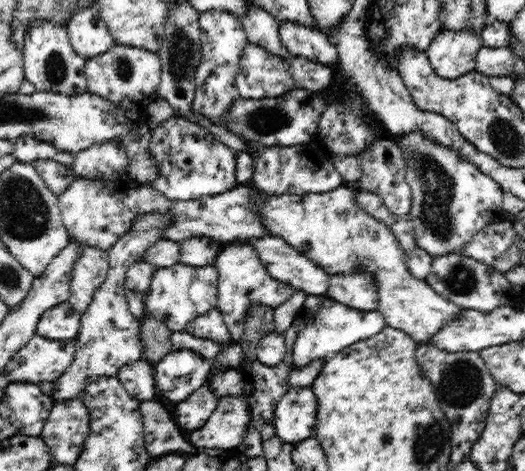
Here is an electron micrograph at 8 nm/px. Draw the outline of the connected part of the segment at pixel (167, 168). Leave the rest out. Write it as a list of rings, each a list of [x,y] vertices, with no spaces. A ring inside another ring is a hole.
[[[174,115],[157,125],[151,134],[149,151],[152,159],[156,159],[159,177],[147,184],[165,198],[201,199],[227,193],[240,185],[235,179],[235,151],[202,125],[185,116]]]

